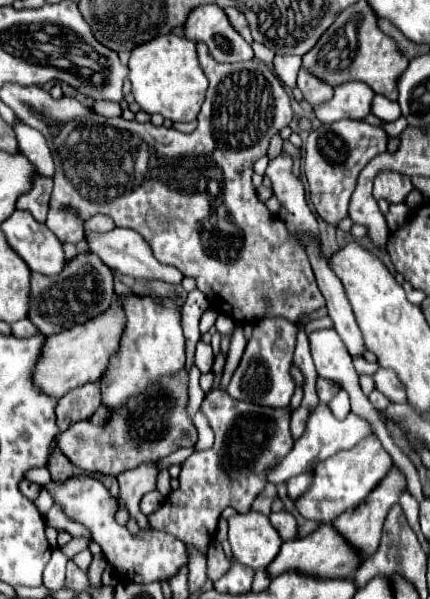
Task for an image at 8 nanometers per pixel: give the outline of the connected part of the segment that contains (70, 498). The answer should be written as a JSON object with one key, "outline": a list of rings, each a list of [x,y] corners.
{"outline":[[[77,475],[69,477],[65,481],[51,481],[45,485],[45,489],[51,493],[53,501],[57,507],[63,509],[63,513],[75,521],[85,525],[91,531],[93,541],[97,541],[109,561],[115,563],[117,573],[121,577],[127,575],[133,583],[153,583],[153,581],[167,581],[183,563],[187,563],[187,553],[185,545],[179,543],[175,537],[167,533],[157,533],[157,531],[143,531],[139,537],[131,537],[127,527],[117,525],[115,514],[117,502],[107,491],[107,487],[87,475]]]}

